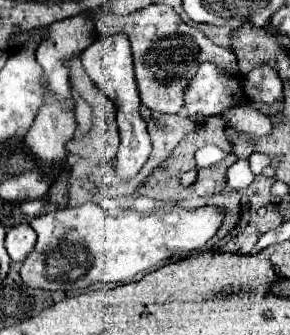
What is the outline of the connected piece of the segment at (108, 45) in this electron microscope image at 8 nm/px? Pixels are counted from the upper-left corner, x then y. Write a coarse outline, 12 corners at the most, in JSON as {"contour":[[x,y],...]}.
{"contour":[[127,34],[99,36],[85,72],[115,102],[115,174],[131,180],[151,154]]}

